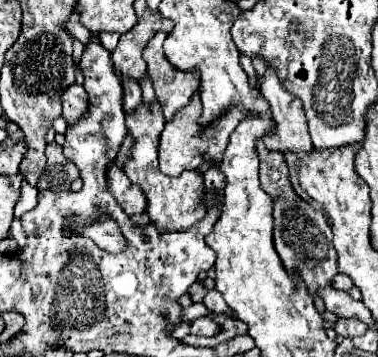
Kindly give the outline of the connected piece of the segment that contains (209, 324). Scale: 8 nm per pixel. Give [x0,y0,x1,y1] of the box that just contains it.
[191,317,221,335]

